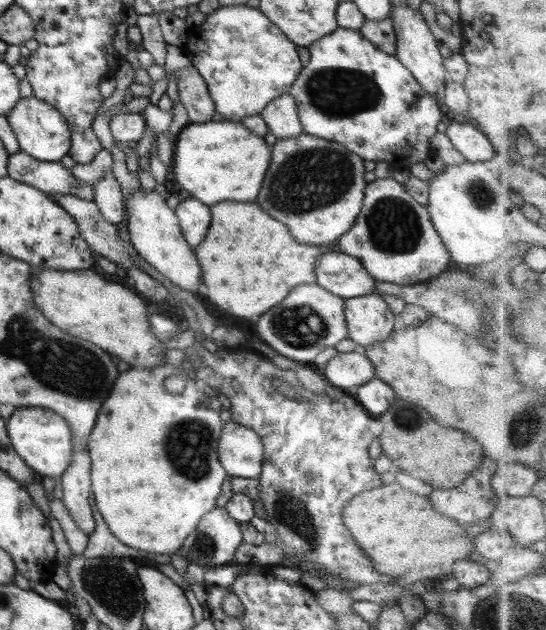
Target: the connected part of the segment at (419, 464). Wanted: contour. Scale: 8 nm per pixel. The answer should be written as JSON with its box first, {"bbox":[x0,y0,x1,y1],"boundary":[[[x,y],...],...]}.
{"bbox":[377,397,485,490],"boundary":[[[394,397],[387,412],[379,416],[383,432],[379,434],[377,440],[381,442],[383,454],[393,464],[397,464],[405,474],[421,480],[433,490],[435,488],[449,490],[459,486],[485,456],[482,446],[471,440],[467,434],[451,428],[441,428],[441,425],[429,416],[430,414],[421,410],[419,406]]]}

